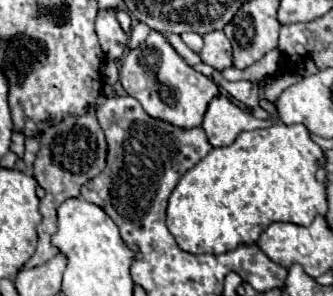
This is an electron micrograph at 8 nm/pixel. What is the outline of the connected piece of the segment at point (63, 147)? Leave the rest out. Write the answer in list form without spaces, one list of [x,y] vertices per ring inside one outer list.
[[[92,108],[88,114],[84,114],[80,118],[68,116],[66,120],[62,120],[58,124],[50,124],[40,136],[40,150],[38,150],[36,162],[34,162],[34,178],[46,190],[46,196],[40,200],[42,222],[38,224],[36,254],[22,268],[40,266],[58,254],[58,250],[50,244],[50,236],[56,232],[56,210],[58,210],[58,206],[64,200],[78,196],[80,188],[90,178],[98,176],[106,168],[106,140],[104,140],[104,132],[102,132],[94,112],[96,110]]]

